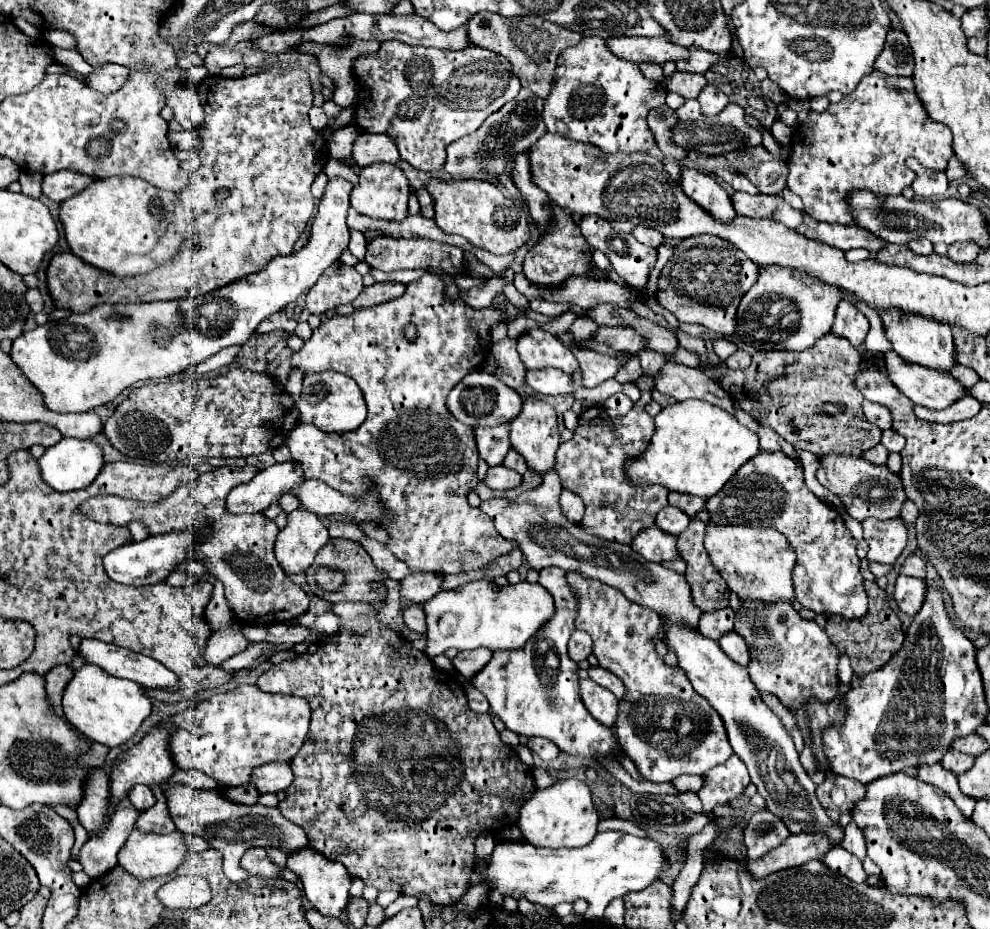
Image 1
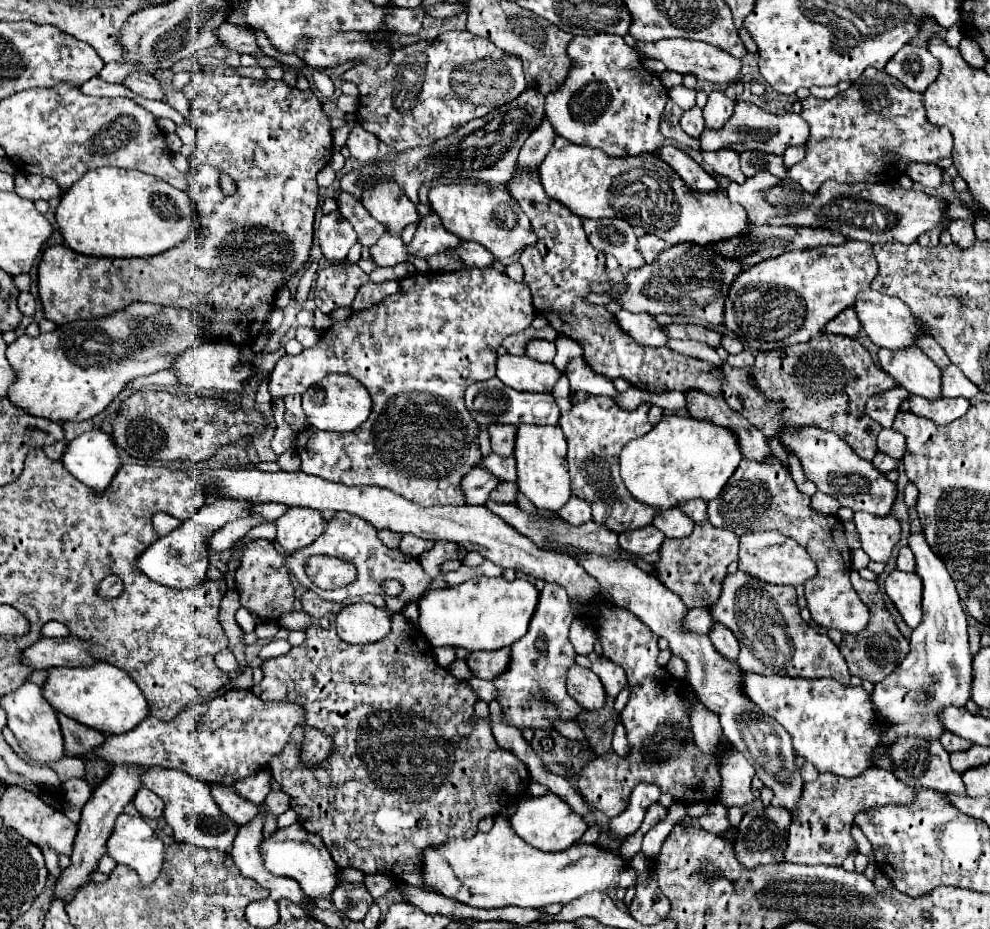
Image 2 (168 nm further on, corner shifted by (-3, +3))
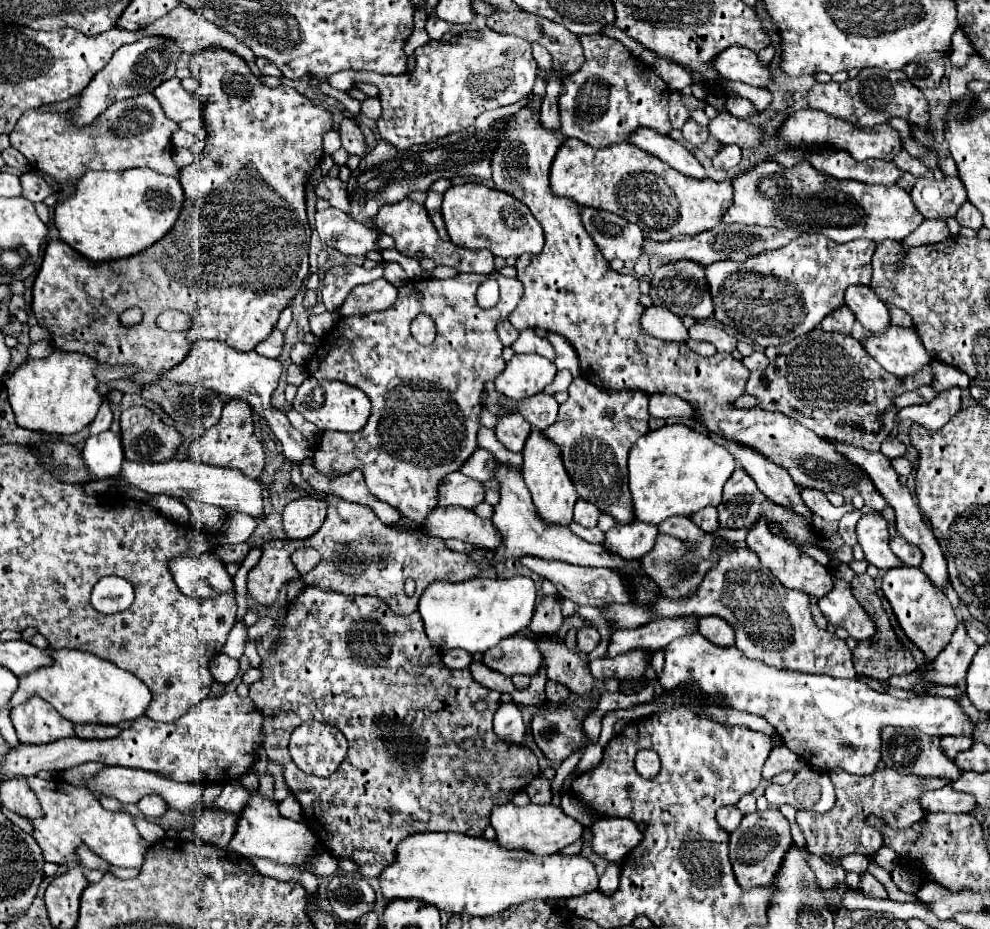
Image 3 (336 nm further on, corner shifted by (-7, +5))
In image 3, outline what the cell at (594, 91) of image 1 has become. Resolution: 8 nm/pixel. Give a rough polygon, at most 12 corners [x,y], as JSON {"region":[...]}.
{"region":[[579,36],[561,132],[593,148],[669,134],[669,86],[619,40]]}

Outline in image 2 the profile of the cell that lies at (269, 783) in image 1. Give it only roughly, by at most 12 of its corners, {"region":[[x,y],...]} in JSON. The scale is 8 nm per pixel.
{"region":[[257,772],[233,784],[235,792],[261,804],[271,790],[271,772]]}

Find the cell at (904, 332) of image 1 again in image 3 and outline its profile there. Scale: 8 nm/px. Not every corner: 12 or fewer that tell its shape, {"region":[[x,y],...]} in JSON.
{"region":[[849,286],[845,304],[871,334],[891,326],[887,304],[869,286]]}

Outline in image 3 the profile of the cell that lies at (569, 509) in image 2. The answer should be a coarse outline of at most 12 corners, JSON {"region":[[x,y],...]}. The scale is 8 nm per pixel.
{"region":[[579,498],[573,520],[585,528],[595,528],[599,510]]}

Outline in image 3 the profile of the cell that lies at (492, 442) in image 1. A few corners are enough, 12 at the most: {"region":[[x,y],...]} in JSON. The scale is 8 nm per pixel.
{"region":[[519,414],[499,418],[497,440],[511,452],[521,452],[531,426]]}

